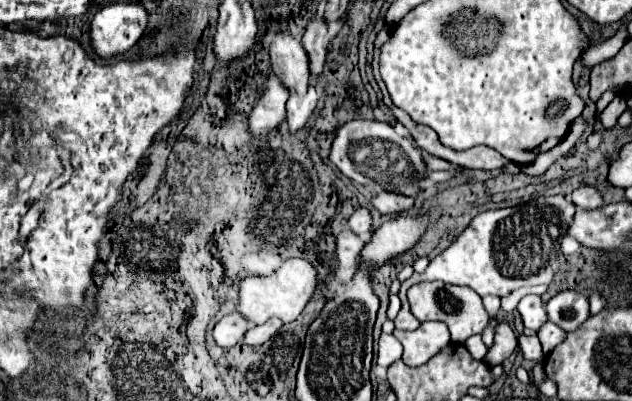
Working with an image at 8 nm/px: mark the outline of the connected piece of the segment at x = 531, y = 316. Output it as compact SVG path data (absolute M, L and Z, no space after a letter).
M524 296L518 304L518 312L522 314L524 326L532 330L540 330L540 326L548 320L540 296Z

